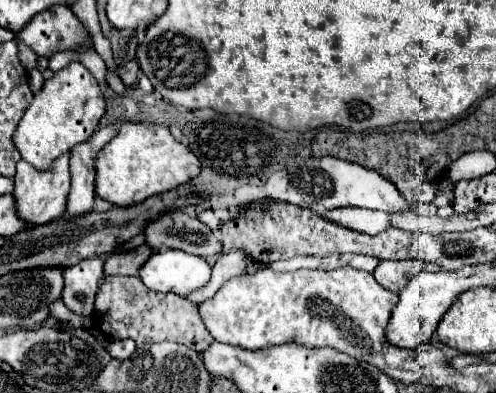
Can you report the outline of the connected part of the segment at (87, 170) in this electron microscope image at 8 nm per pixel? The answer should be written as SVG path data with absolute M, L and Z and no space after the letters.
M118 123L100 127L94 135L78 143L70 153L70 173L72 173L72 191L68 195L66 215L84 215L92 211L94 203L94 155L116 135Z

